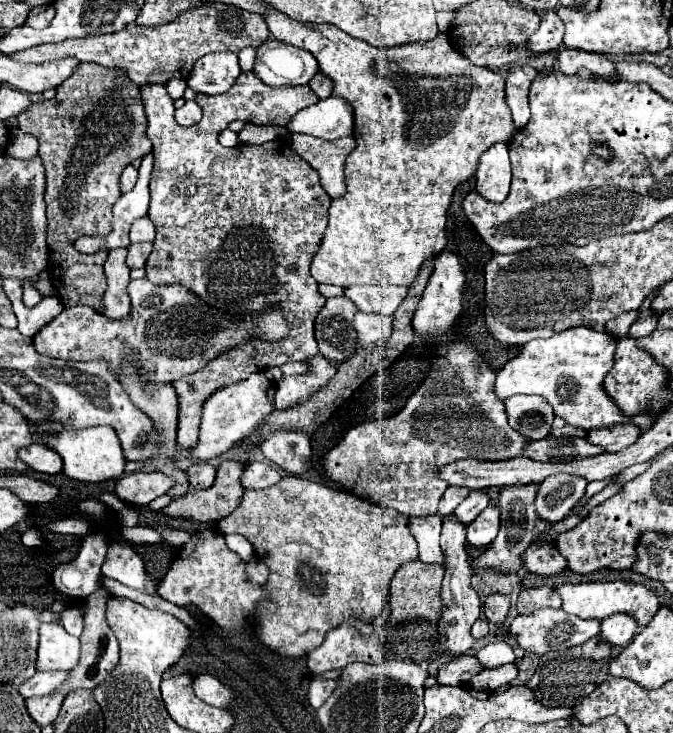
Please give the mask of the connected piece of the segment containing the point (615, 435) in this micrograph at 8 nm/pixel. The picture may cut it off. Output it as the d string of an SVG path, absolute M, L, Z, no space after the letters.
M612 425L608 429L590 429L588 431L588 441L592 445L604 447L604 451L608 453L616 453L622 451L624 447L632 445L638 437L642 435L642 431L634 425Z

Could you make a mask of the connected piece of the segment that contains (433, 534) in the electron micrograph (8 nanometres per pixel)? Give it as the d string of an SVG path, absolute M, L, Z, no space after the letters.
M440 515L422 517L422 519L410 519L410 533L418 541L420 561L422 563L434 563L444 567L444 557L440 549Z

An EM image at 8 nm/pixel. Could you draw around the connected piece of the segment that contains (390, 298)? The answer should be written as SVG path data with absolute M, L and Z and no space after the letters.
M354 285L344 289L344 295L352 299L364 313L392 315L404 301L408 287L398 285Z

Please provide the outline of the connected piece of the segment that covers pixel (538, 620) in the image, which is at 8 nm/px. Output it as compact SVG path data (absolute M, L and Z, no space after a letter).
M538 609L538 613L532 613L528 617L518 615L510 623L510 629L508 629L508 633L516 639L516 643L526 653L532 653L532 655L538 655L538 657L548 653L548 651L562 651L562 649L568 649L568 647L582 645L588 639L592 639L598 631L600 631L600 623L598 621L594 621L594 619L586 621L586 619L568 615L562 609Z

